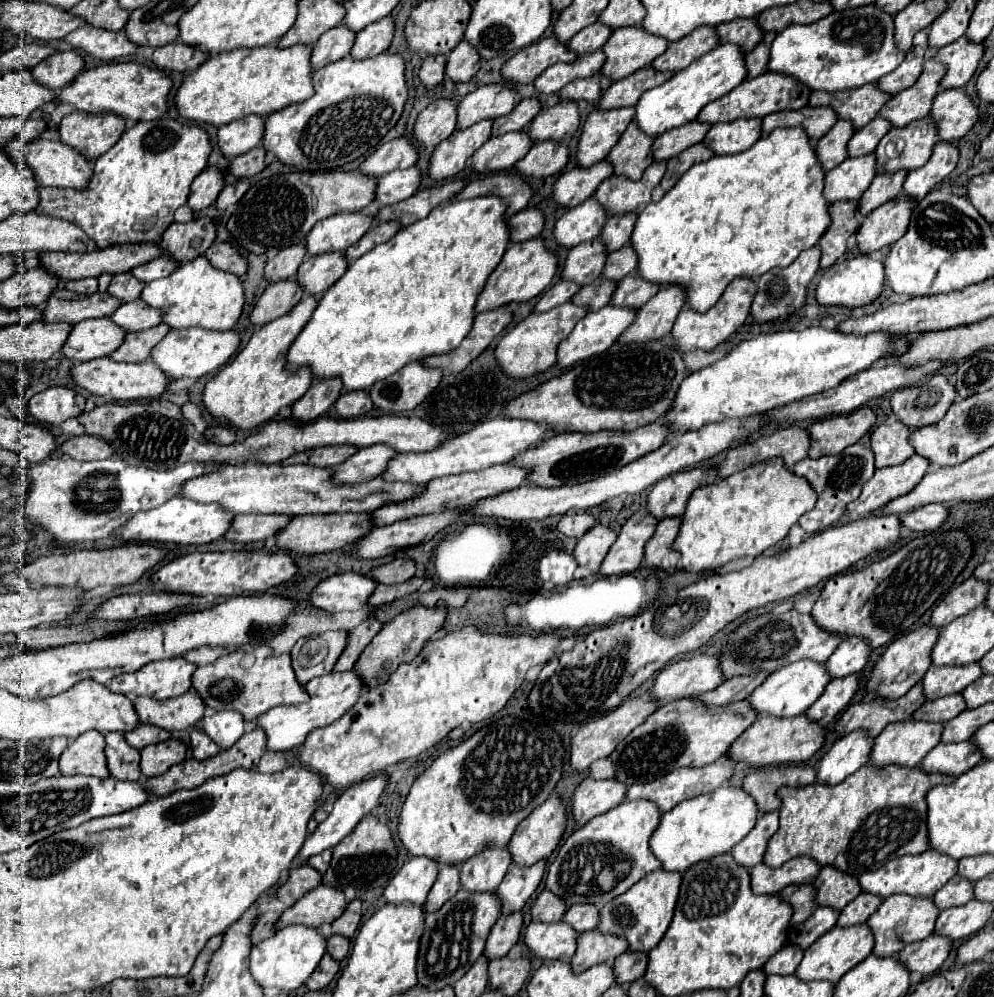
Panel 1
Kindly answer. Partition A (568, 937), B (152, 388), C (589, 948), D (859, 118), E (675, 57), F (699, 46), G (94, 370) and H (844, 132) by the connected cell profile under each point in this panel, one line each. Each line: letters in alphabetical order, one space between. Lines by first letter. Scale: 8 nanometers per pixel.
A
B G
C
D
E F
H

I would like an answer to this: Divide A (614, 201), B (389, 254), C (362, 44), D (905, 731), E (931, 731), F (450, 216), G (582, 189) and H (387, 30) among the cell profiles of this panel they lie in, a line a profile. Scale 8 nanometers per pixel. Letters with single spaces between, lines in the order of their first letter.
A
B F
C H
D E
G

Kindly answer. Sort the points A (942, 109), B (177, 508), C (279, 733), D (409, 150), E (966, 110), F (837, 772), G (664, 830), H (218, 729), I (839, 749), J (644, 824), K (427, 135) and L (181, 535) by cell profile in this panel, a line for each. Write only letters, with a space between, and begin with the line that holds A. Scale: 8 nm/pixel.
A E
B L
C
D
F I
G
H
J
K

